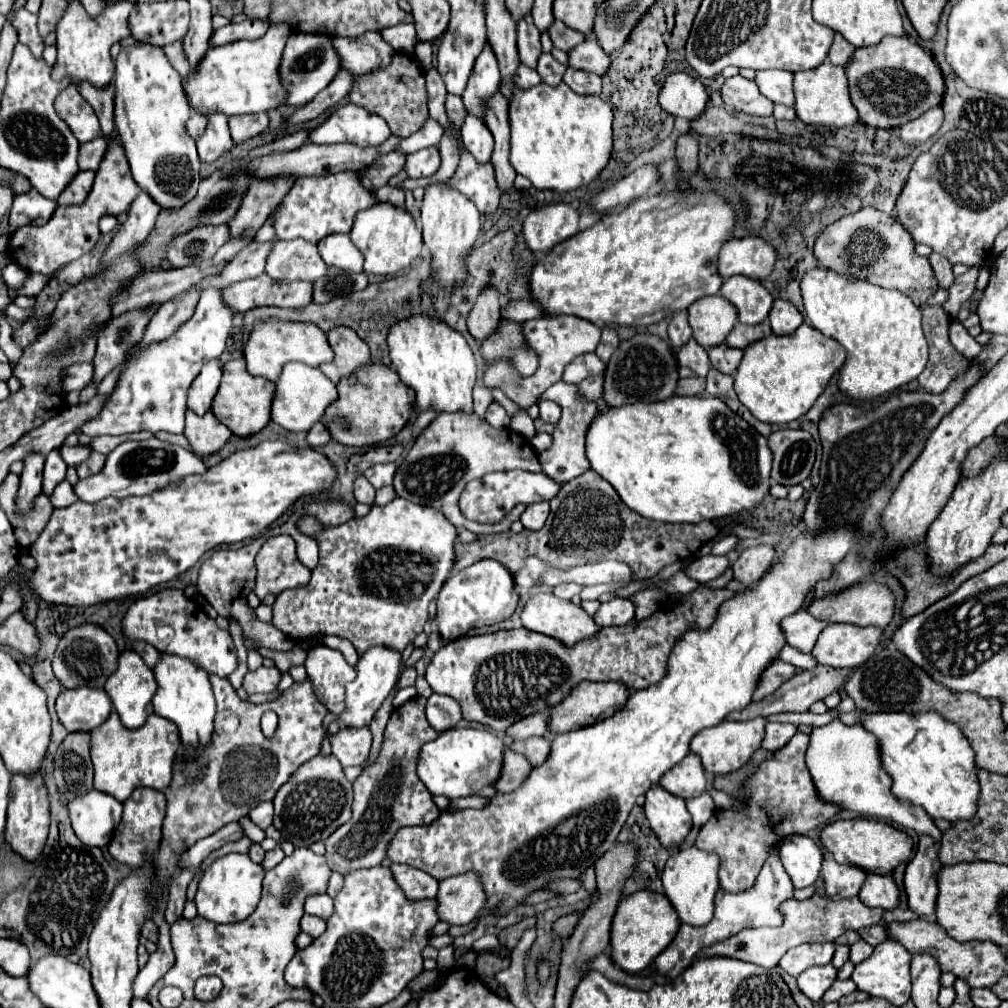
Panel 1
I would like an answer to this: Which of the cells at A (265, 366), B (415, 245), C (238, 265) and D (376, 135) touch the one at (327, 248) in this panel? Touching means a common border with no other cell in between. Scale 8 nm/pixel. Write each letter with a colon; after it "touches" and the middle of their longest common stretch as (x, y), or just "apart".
A: apart
B: touches (357, 250)
C: apart
D: apart

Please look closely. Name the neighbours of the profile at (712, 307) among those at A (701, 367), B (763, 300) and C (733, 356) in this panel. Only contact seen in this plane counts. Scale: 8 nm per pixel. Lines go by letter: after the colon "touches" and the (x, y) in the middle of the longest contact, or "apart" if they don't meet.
A: touches (699, 343)
B: touches (731, 304)
C: touches (715, 345)

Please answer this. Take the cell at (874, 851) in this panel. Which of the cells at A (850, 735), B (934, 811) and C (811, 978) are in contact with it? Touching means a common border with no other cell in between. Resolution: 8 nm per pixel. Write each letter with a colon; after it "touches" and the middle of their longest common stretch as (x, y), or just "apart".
A: touches (871, 817)
B: apart
C: apart

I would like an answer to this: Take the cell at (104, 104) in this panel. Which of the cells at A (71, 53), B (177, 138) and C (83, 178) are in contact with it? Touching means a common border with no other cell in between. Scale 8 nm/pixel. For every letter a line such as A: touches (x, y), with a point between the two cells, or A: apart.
A: touches (94, 87)
B: touches (114, 109)
C: apart

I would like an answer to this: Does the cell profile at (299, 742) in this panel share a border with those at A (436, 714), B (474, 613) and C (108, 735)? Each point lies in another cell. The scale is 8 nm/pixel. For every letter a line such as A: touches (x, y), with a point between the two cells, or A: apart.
A: apart
B: apart
C: touches (171, 779)

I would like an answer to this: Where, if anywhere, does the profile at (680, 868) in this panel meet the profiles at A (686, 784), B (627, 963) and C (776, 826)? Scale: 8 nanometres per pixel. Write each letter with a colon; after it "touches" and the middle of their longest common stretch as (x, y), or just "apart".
A: apart
B: touches (672, 907)
C: touches (718, 859)

